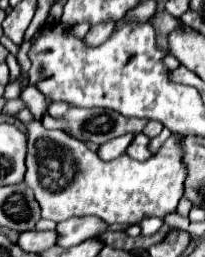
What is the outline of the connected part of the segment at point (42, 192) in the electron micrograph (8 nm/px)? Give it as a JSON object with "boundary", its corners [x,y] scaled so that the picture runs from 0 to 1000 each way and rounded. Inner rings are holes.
{"boundary":[[[200,471],[132,479],[132,502],[141,580],[112,704],[161,735],[210,852],[288,868],[366,837],[463,837],[522,868],[678,875],[717,844],[805,852],[863,829],[912,681],[863,525],[824,533],[805,564],[707,626],[649,626],[620,603],[502,626],[463,588],[424,580],[415,556],[385,556],[307,510],[229,510]]]}

